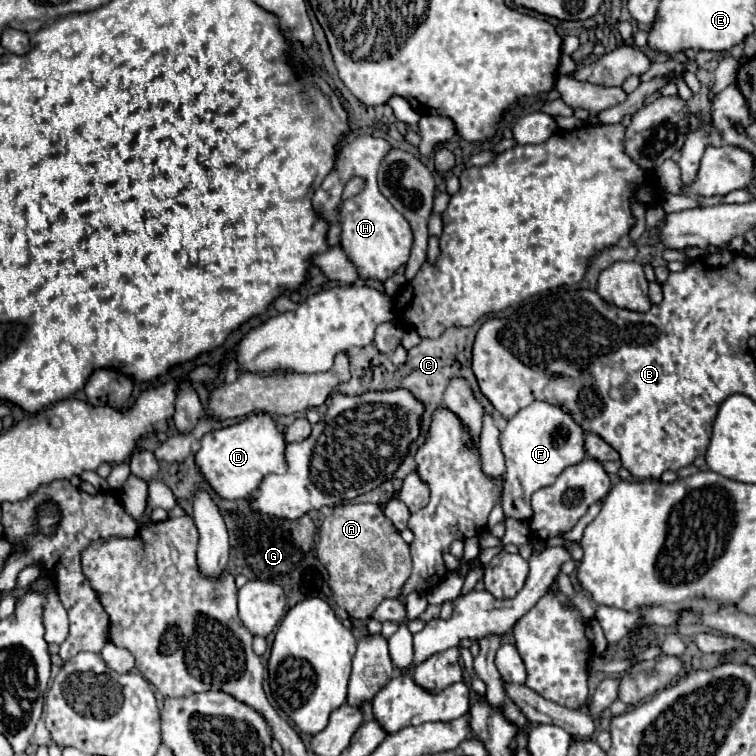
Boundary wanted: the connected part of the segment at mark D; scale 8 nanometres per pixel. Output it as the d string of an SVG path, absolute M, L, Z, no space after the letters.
M252 414L246 420L214 430L202 438L202 448L196 454L196 464L200 466L202 474L210 482L210 486L218 492L220 498L238 500L250 498L252 492L258 490L264 476L276 472L284 474L288 464L284 458L286 440L284 434L278 430L276 422L270 414Z

